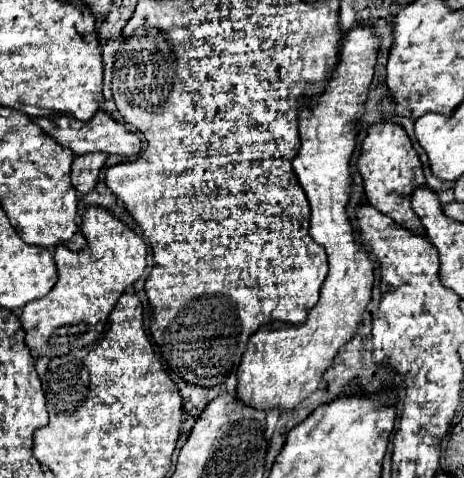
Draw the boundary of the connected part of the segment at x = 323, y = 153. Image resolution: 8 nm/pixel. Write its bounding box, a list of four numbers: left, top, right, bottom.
[236,28,380,410]

